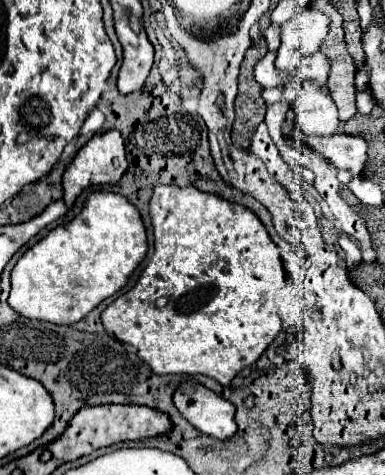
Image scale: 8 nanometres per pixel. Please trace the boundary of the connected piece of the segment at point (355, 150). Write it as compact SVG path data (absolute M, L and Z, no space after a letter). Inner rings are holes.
M299 127L293 129L293 135L307 143L313 151L321 153L327 161L331 161L339 169L349 169L353 177L359 177L363 171L363 163L367 161L367 143L359 137L349 137L345 133L333 133L333 135L307 135L299 131Z

